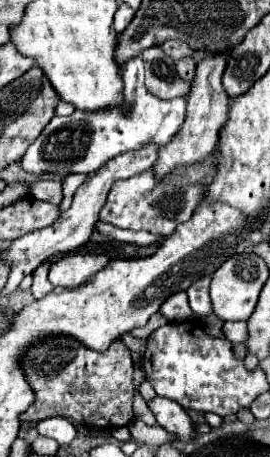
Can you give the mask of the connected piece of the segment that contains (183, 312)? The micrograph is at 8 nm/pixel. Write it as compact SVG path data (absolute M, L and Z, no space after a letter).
M179 291L173 297L169 297L163 305L161 305L161 313L169 319L169 321L187 321L193 319L193 313L187 305L187 293Z

